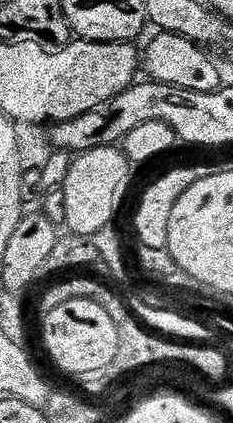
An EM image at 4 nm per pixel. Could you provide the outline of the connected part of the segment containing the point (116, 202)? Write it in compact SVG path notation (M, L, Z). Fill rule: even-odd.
M121 147L97 148L75 155L70 162L68 178L62 183L65 227L76 235L92 237L98 230L114 224L114 215L122 208L130 192L132 165Z

